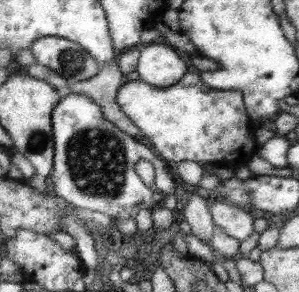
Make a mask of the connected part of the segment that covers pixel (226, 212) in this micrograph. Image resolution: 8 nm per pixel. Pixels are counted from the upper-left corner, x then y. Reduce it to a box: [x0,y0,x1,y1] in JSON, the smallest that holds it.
[212,203,252,241]

